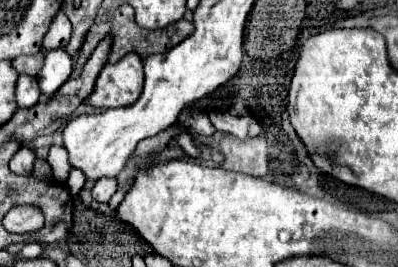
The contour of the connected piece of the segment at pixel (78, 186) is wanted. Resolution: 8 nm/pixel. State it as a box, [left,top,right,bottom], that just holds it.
[66,170,85,197]

